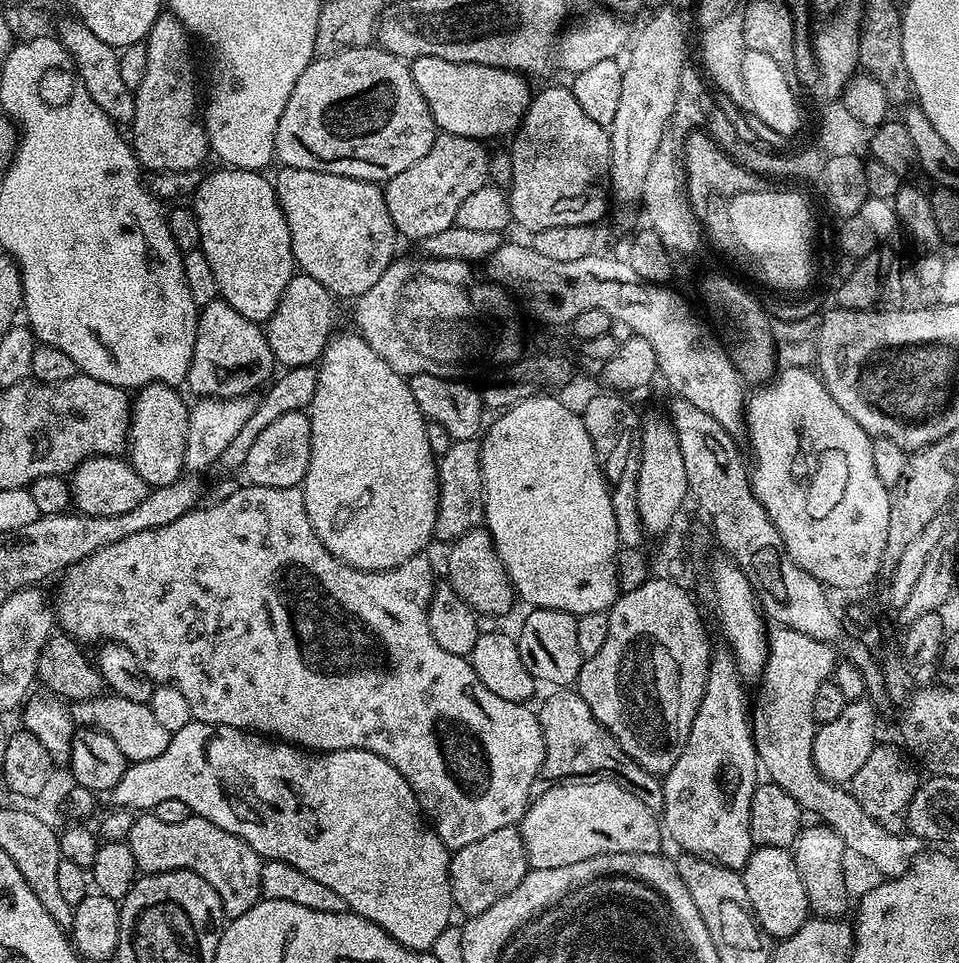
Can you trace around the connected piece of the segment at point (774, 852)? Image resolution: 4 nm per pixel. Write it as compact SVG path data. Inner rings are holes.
M774 846L753 847L742 875L756 921L766 935L777 941L785 940L810 918L806 889L802 887L802 877L798 875L798 866L789 849Z

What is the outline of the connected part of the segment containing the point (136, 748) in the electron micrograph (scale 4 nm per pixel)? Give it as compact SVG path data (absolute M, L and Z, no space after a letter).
M101 694L92 700L82 700L75 705L74 720L77 725L96 728L104 732L114 742L118 742L118 750L129 762L158 758L166 746L170 746L172 732L156 717L155 707L142 702L130 702L130 698L122 698L111 694Z

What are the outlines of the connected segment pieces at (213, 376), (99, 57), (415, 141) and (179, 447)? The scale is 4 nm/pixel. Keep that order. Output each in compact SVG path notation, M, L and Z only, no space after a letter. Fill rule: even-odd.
M217 299L203 305L196 317L196 341L194 354L188 361L188 378L186 388L193 392L196 398L227 398L230 396L246 396L255 393L255 388L263 389L273 379L274 361L268 345L268 337L261 325L255 324L250 318L242 318L234 306Z
M75 18L64 20L54 29L62 47L68 51L71 67L79 76L82 86L90 90L90 98L102 106L102 110L118 126L131 125L134 118L134 106L136 98L133 89L128 88L122 82L120 57L117 49L112 48L106 42L94 38L94 34L85 25ZM73 64L73 65L72 65Z
M379 46L347 48L313 59L306 70L302 70L302 78L294 82L294 90L278 122L275 159L281 160L279 163L286 168L387 182L423 158L426 150L434 146L437 135L430 106L426 106L426 98L422 98L422 90L418 90L414 82L411 67L401 57Z
M147 384L135 393L130 404L127 459L152 488L170 486L184 472L189 405L171 384Z

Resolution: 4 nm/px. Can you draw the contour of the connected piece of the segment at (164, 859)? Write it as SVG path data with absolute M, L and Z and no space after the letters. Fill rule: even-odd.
M154 814L136 816L134 826L130 826L130 834L126 841L130 854L134 854L134 862L141 873L169 872L170 870L190 870L198 874L220 895L224 903L225 917L241 916L261 900L262 866L264 860L242 838L222 830L222 826L214 826L214 822L206 822L200 816L186 818L186 822L162 822Z

